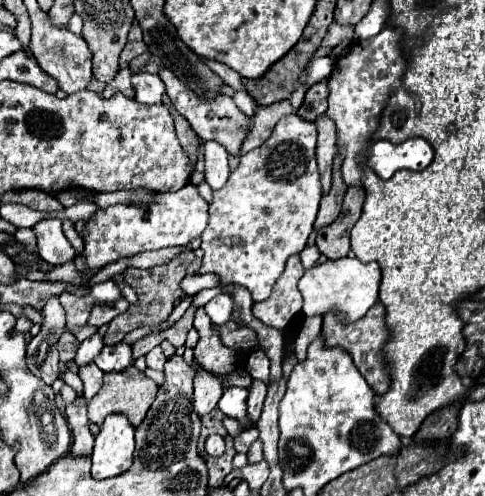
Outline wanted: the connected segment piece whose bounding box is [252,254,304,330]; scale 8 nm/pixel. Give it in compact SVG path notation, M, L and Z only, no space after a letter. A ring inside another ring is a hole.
M290 256L284 268L284 274L272 288L268 300L262 300L252 306L252 314L266 326L284 330L290 320L302 312L302 294L298 290L298 280L304 274L300 256Z

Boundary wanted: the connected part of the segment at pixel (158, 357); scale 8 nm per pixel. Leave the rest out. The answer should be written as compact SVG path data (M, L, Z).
M160 346L152 348L152 350L146 354L146 364L148 364L148 368L152 368L152 370L162 370L162 368L164 368L164 362L166 362L166 356L164 356L164 352L162 352Z

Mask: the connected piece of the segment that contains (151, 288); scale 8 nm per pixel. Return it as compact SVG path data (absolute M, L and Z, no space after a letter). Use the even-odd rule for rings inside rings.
M186 251L176 258L172 258L170 262L162 264L162 266L156 266L152 270L140 270L140 268L128 268L124 272L126 276L126 282L136 290L138 294L138 302L134 306L130 306L124 314L120 314L118 318L114 318L108 326L108 332L104 336L104 344L118 344L122 342L122 338L132 332L134 328L140 328L140 326L152 326L152 324L160 324L162 320L168 318L168 314L172 312L174 308L174 302L182 296L182 290L180 290L180 280L184 278L186 274L186 266L194 260L195 255L193 251Z

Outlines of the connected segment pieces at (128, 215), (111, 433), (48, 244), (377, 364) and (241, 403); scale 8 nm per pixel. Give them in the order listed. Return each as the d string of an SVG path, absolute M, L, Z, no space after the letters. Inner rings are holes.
M186 184L176 192L164 192L154 198L148 206L116 204L98 210L86 224L88 234L84 236L84 254L88 260L88 270L98 270L118 258L134 256L146 250L158 250L166 246L186 246L202 234L208 224L208 202L200 198L194 184Z
M110 414L100 426L92 452L92 476L96 480L112 478L132 466L134 428L122 414Z
M42 220L34 226L38 238L38 254L50 264L64 264L66 258L74 258L74 248L60 228L60 220Z
M378 302L376 306L372 306L364 318L360 318L354 324L342 324L342 318L336 314L326 314L324 316L324 326L322 326L322 338L324 344L328 348L332 346L340 346L344 348L348 354L352 354L352 360L356 364L356 368L360 370L360 374L366 378L368 386L374 390L376 396L386 394L386 390L390 388L390 376L386 374L386 366L384 366L384 346L390 340L392 332L386 326L386 310L384 306Z
M230 386L230 388L224 388L220 400L218 400L218 408L226 414L226 416L232 416L232 418L238 418L242 428L248 428L252 426L248 420L246 420L246 398L248 398L248 390L246 388L236 388L236 386Z

